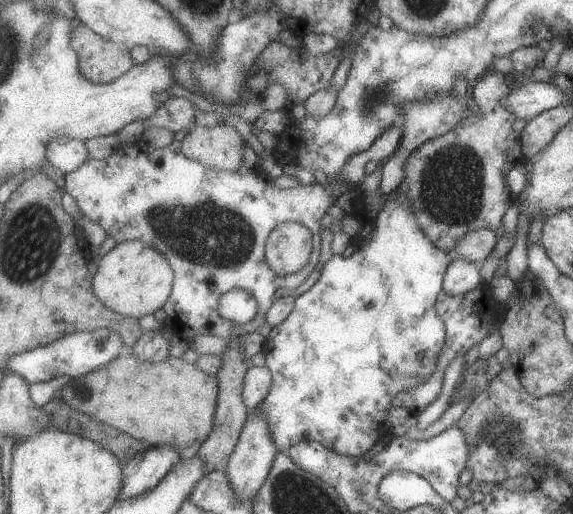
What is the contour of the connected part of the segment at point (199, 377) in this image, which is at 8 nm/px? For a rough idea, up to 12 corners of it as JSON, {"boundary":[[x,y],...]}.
{"boundary":[[133,353],[62,397],[146,447],[213,432],[219,377]]}

